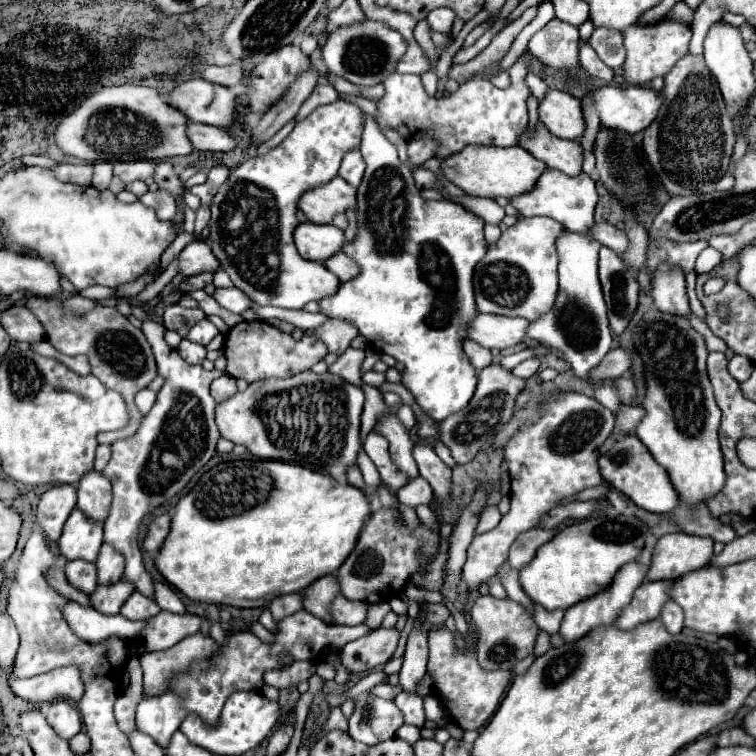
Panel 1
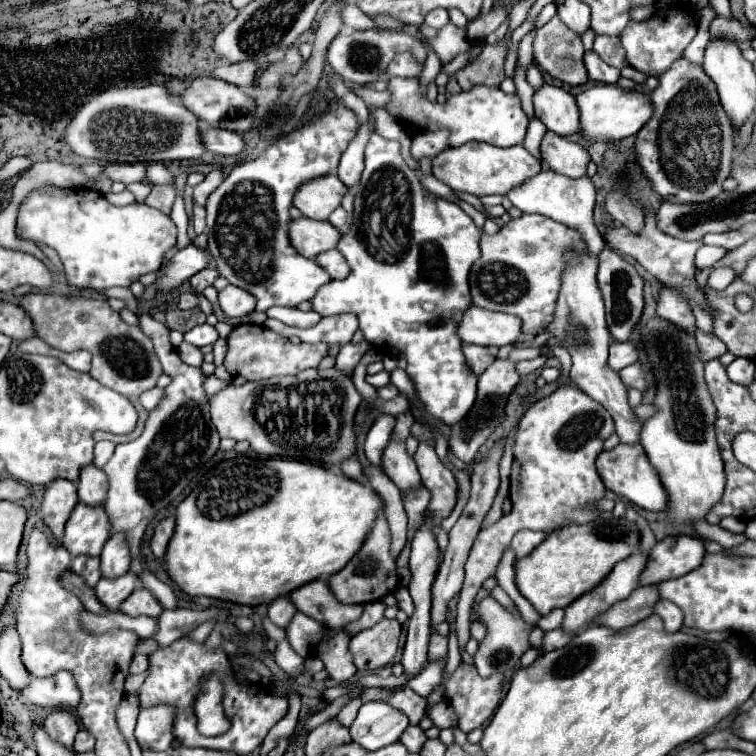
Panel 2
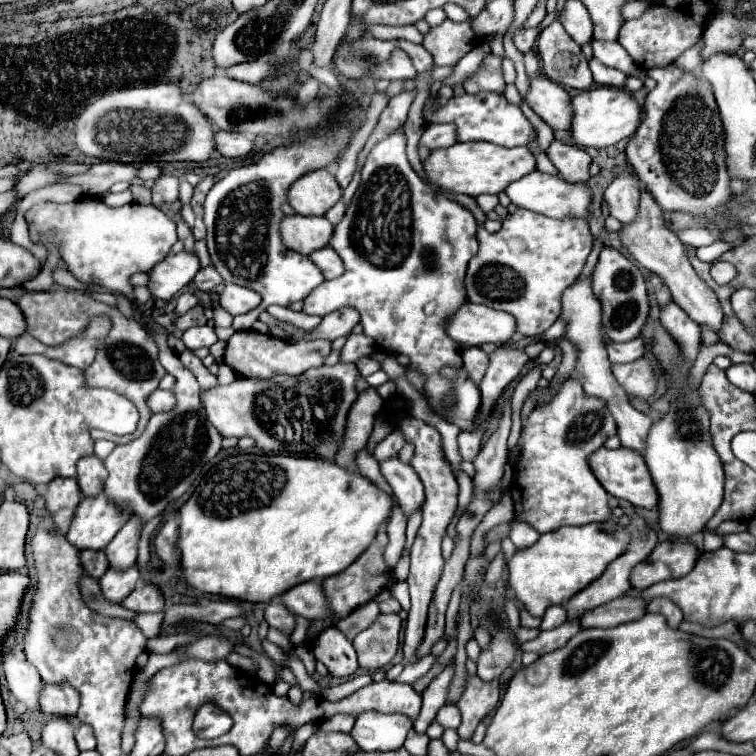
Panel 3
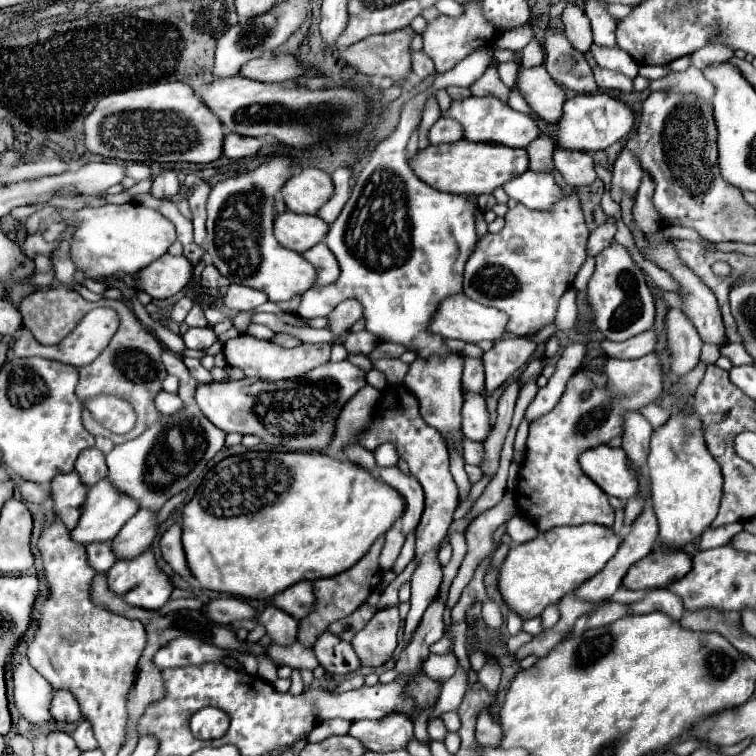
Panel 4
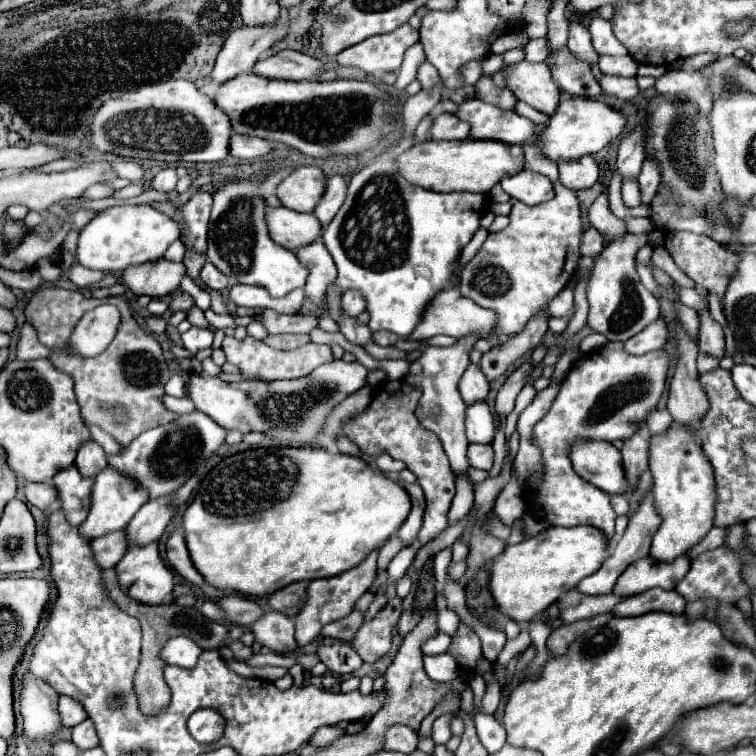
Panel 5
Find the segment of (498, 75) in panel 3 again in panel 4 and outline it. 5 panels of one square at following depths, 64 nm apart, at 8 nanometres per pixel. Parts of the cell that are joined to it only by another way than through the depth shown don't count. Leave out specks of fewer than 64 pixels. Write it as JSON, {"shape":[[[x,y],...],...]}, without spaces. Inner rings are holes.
{"shape":[[[488,66],[488,70],[482,74],[482,78],[476,80],[470,86],[470,92],[474,96],[494,96],[494,98],[500,98],[500,102],[506,102],[508,96],[510,96],[510,88],[500,82],[498,72],[496,72],[494,66]]]}

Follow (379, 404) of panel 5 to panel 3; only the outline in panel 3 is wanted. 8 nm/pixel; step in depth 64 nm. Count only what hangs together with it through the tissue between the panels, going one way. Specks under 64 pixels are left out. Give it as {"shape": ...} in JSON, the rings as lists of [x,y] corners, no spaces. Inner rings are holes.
{"shape":[[[394,394],[384,404],[384,416],[392,424],[392,430],[400,430],[404,440],[414,446],[414,456],[410,460],[410,466],[416,470],[416,474],[420,476],[420,480],[424,484],[424,490],[426,490],[426,502],[422,506],[422,526],[418,528],[414,546],[410,550],[408,584],[410,584],[412,606],[410,606],[410,612],[408,612],[406,630],[404,630],[404,646],[402,646],[406,662],[416,662],[416,648],[418,648],[422,636],[424,636],[428,606],[430,606],[434,590],[440,582],[442,568],[444,568],[444,558],[440,554],[440,544],[442,544],[442,538],[446,536],[446,528],[448,528],[448,524],[450,524],[450,520],[452,520],[452,516],[458,508],[458,482],[456,482],[456,478],[450,470],[450,464],[446,460],[440,432],[434,426],[430,426],[430,424],[426,424],[426,422],[412,416],[410,400],[406,400],[400,394]]]}

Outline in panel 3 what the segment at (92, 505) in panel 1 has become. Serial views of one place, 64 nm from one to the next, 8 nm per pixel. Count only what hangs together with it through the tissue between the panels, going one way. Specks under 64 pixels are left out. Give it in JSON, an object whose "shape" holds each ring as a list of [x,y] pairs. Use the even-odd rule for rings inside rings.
{"shape":[[[92,454],[88,458],[80,458],[80,462],[76,466],[78,466],[78,476],[76,478],[78,478],[82,494],[84,496],[98,494],[104,486],[106,476],[108,476],[108,472],[104,468],[104,462],[100,462],[100,458],[96,458]]]}

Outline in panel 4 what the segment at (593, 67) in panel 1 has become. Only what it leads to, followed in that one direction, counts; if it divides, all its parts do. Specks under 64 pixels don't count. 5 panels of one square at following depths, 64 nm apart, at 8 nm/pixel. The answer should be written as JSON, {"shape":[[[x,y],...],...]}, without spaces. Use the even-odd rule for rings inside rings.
{"shape":[[[600,66],[594,68],[594,78],[596,78],[596,84],[602,88],[602,90],[620,90],[620,92],[632,92],[632,80],[626,78],[624,74],[620,72],[612,72],[612,70],[604,70]]]}

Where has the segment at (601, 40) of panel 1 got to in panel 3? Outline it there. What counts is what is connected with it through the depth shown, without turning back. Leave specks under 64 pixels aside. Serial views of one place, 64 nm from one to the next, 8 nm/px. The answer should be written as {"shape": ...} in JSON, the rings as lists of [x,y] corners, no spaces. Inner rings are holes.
{"shape":[[[592,40],[592,50],[594,50],[596,60],[600,60],[608,68],[616,68],[616,70],[624,72],[626,76],[630,76],[638,68],[634,64],[634,60],[628,56],[628,52],[618,42]]]}

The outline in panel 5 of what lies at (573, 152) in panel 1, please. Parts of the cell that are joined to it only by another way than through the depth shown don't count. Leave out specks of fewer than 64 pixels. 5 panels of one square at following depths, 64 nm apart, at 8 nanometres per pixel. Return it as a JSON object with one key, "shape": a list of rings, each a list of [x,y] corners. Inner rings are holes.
{"shape":[[[592,156],[580,158],[576,162],[562,162],[558,170],[560,170],[560,182],[572,190],[590,188],[600,176],[600,168]]]}

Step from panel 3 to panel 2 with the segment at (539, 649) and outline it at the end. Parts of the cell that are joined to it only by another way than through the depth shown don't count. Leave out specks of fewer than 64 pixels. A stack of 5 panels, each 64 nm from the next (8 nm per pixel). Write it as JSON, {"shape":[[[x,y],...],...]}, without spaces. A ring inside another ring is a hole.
{"shape":[[[562,628],[558,630],[550,630],[550,632],[544,632],[544,640],[542,640],[542,652],[548,652],[548,650],[558,650],[562,648],[568,640],[572,640],[572,632],[566,632]]]}

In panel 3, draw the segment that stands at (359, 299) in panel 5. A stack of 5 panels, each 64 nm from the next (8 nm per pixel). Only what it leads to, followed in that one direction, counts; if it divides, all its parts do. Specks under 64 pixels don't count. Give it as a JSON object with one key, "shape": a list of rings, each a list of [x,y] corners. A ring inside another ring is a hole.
{"shape":[[[344,306],[344,310],[336,310],[336,312],[324,316],[320,326],[314,328],[308,338],[336,340],[340,336],[348,336],[358,322],[360,322],[360,312],[352,310],[350,306]]]}

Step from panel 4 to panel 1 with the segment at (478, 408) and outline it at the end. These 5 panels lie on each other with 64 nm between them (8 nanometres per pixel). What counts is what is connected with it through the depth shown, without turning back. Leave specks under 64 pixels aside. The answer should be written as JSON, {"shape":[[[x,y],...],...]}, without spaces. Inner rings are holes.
{"shape":[[[364,114],[364,122],[360,152],[366,162],[366,172],[356,198],[358,230],[356,238],[342,246],[342,252],[360,268],[360,274],[342,282],[332,298],[322,298],[318,302],[320,312],[328,318],[346,318],[354,322],[358,332],[376,350],[402,362],[406,366],[402,384],[412,392],[428,416],[442,422],[468,406],[476,390],[476,370],[462,352],[462,340],[466,336],[466,324],[476,314],[472,272],[486,252],[484,222],[478,216],[468,214],[460,204],[448,200],[424,200],[416,188],[412,170],[406,164],[400,164],[396,146],[384,138],[370,114]]]}

